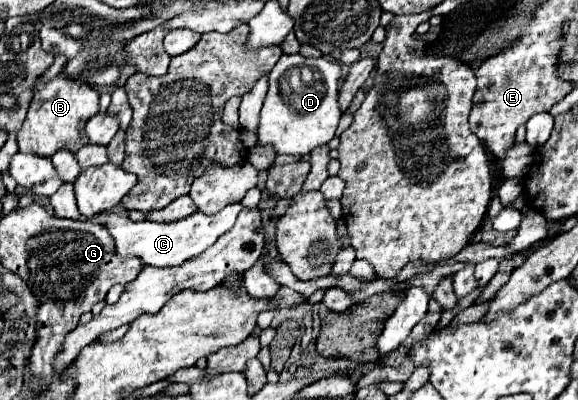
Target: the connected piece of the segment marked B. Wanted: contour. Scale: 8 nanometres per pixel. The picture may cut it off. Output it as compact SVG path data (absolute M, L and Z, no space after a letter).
M58 75L56 79L38 85L34 99L28 107L24 125L18 131L20 151L42 157L52 157L60 149L76 153L88 143L84 125L94 113L98 113L98 107L100 107L100 95L86 83L72 83L68 79L62 79L62 75Z

